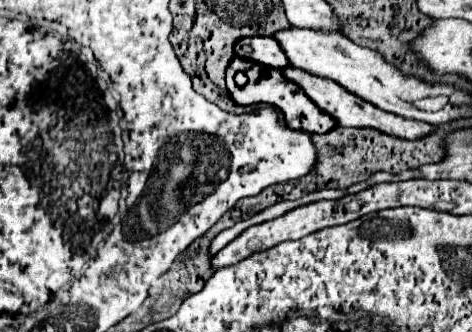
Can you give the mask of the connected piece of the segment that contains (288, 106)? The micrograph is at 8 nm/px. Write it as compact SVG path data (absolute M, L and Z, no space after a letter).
M235 58L229 68L227 68L227 88L231 92L231 98L241 104L241 106L249 106L249 104L271 104L275 108L279 108L285 116L285 124L289 128L297 128L297 130L305 130L311 134L325 134L329 132L335 124L335 120L331 120L327 114L319 112L319 108L315 108L315 104L311 104L311 100L307 100L305 92L291 80L287 80L279 70L275 68L263 68L261 64L255 64L253 60L243 60L243 58Z

